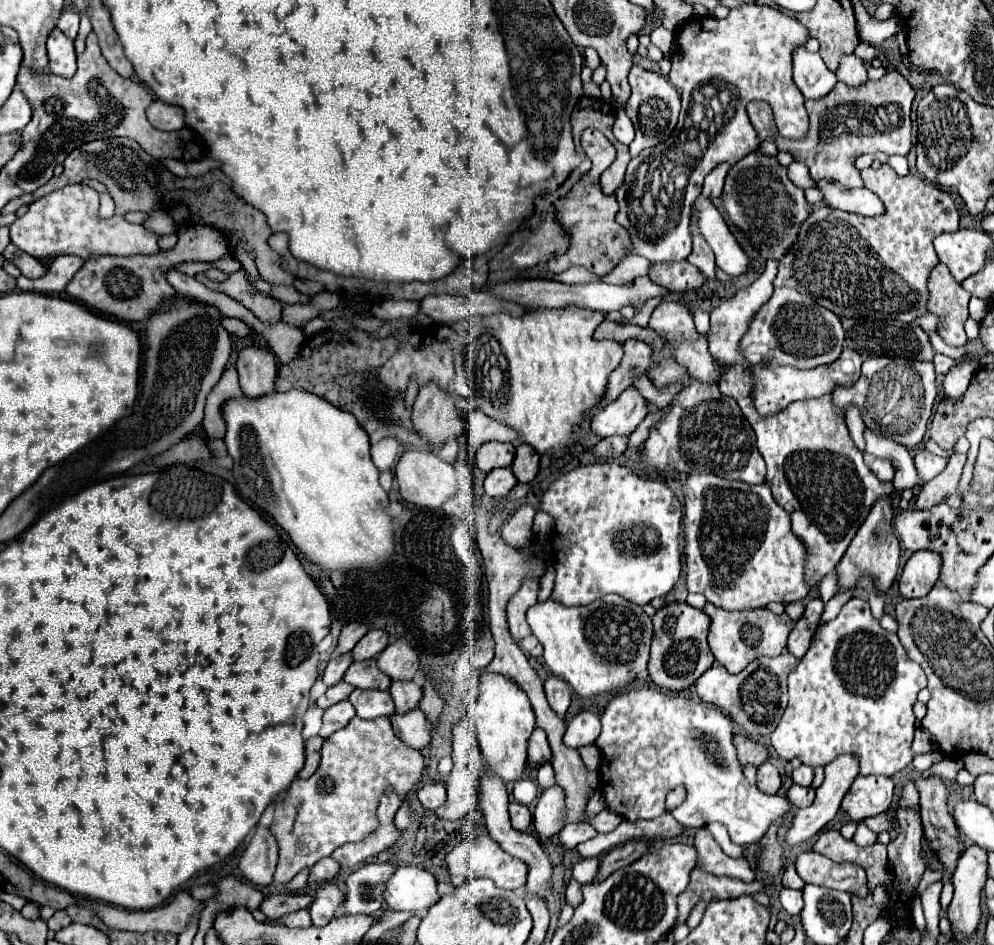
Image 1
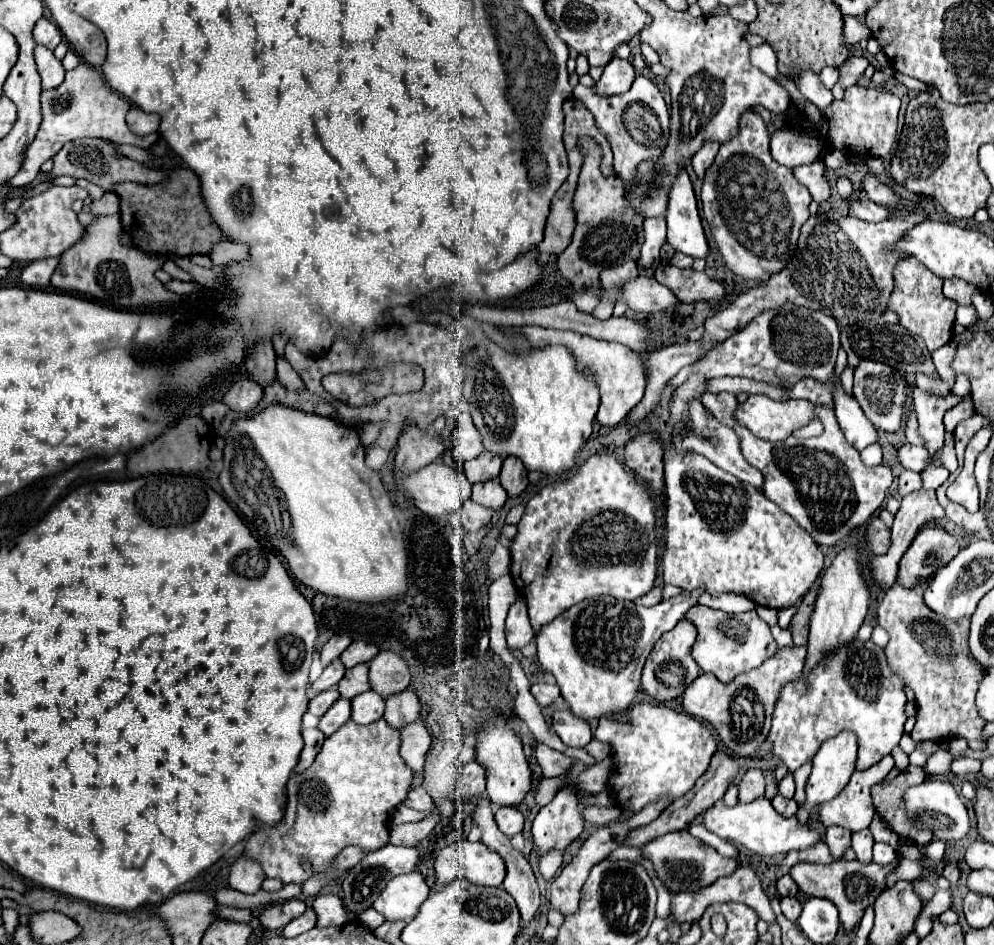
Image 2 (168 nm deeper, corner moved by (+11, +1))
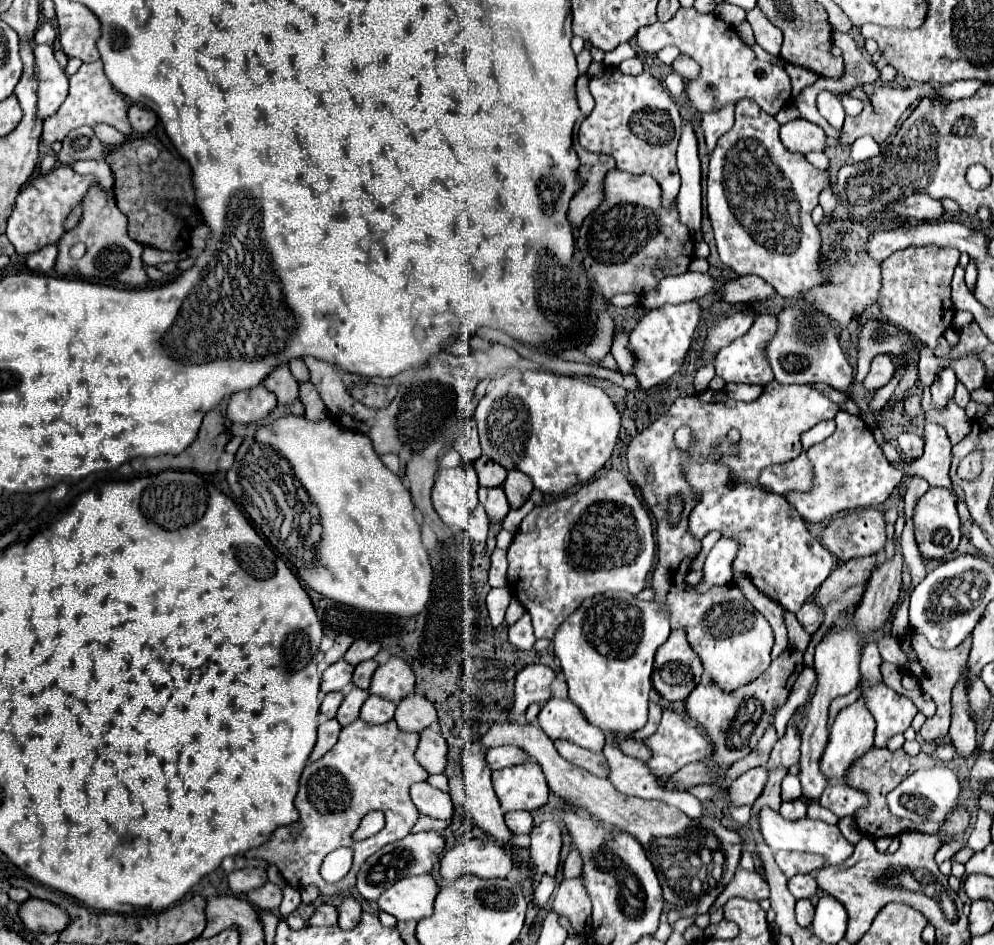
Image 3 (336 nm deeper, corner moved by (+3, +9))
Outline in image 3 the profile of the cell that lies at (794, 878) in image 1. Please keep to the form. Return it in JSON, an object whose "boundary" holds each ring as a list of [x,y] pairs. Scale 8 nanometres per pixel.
{"boundary":[[[801,873],[793,879],[789,879],[787,887],[789,887],[789,891],[793,893],[795,899],[811,899],[819,889],[813,875],[801,875]]]}

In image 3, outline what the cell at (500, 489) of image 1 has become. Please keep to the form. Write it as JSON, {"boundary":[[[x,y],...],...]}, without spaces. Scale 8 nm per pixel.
{"boundary":[[[501,487],[497,489],[479,489],[479,503],[485,507],[491,523],[503,523],[509,513],[509,503],[505,501],[505,493]]]}

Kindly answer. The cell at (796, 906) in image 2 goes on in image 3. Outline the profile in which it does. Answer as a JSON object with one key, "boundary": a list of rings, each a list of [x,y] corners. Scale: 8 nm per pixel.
{"boundary":[[[809,899],[797,901],[797,923],[801,927],[811,927],[813,915],[815,915],[815,907],[813,907],[813,903]]]}

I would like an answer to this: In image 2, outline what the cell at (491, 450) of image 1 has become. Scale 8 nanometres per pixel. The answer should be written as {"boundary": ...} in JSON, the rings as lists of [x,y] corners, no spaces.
{"boundary":[[[483,451],[479,457],[465,461],[465,475],[471,483],[495,479],[501,471],[501,463],[503,463],[503,459],[499,455]]]}

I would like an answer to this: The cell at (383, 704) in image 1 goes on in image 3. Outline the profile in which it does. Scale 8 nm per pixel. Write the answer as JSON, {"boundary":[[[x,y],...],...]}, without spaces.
{"boundary":[[[369,695],[369,699],[361,707],[361,719],[367,721],[369,725],[381,725],[381,723],[387,723],[389,719],[393,719],[395,709],[397,709],[397,705],[393,705],[393,701],[383,701],[381,697]]]}

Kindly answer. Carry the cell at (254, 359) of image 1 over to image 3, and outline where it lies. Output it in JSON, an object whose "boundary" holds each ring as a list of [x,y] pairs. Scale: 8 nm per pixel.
{"boundary":[[[263,385],[235,393],[227,405],[227,417],[239,425],[263,421],[277,407],[277,399]]]}

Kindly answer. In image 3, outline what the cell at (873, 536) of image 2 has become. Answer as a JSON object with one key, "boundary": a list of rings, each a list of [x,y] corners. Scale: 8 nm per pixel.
{"boundary":[[[855,509],[841,515],[833,515],[829,523],[821,531],[821,543],[831,551],[831,555],[839,561],[849,561],[853,557],[865,557],[865,555],[879,555],[885,547],[885,521],[883,513],[877,509]]]}

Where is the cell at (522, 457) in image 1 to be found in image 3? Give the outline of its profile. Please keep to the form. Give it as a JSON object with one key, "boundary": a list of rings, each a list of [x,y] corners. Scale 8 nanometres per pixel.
{"boundary":[[[509,471],[507,479],[503,483],[503,491],[507,495],[507,501],[509,501],[511,509],[519,509],[529,499],[529,495],[533,491],[533,483],[523,473]]]}

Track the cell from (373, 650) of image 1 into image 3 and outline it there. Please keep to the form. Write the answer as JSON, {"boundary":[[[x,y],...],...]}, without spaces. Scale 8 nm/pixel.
{"boundary":[[[357,639],[345,653],[345,661],[349,665],[359,665],[361,661],[367,661],[367,659],[373,659],[377,653],[379,653],[381,645],[379,643],[371,643],[371,641],[365,641],[365,639]]]}

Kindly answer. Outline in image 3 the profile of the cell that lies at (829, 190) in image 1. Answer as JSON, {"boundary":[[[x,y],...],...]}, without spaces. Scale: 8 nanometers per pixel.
{"boundary":[[[913,195],[913,197],[901,199],[895,205],[887,205],[887,209],[889,209],[889,213],[905,217],[913,223],[929,223],[929,221],[937,223],[937,221],[941,221],[941,217],[945,213],[941,201],[935,201],[925,195]]]}

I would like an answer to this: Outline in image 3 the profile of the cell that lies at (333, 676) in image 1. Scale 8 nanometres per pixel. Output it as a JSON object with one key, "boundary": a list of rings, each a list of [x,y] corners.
{"boundary":[[[339,659],[337,663],[329,665],[325,671],[323,671],[323,677],[321,677],[321,691],[323,693],[331,693],[331,691],[341,691],[347,683],[351,683],[351,675],[353,675],[353,667]]]}

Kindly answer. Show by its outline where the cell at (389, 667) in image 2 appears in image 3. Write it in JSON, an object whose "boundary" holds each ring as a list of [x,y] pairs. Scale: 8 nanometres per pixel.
{"boundary":[[[391,657],[385,665],[377,667],[369,693],[399,703],[409,693],[413,693],[413,687],[415,687],[415,675],[411,667],[403,659]]]}

